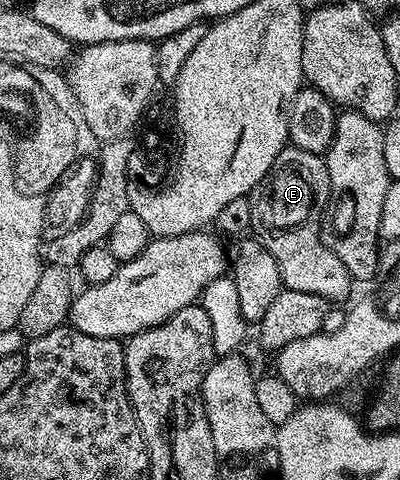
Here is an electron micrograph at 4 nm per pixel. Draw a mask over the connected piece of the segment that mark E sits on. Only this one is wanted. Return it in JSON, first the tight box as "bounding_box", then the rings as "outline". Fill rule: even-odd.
{"bounding_box":[248,145,352,304],"outline":[[[287,145],[286,149],[276,156],[272,168],[268,168],[264,180],[256,184],[256,188],[250,191],[248,197],[252,204],[250,230],[253,237],[262,242],[268,252],[272,252],[272,260],[276,260],[276,268],[280,268],[280,280],[285,289],[312,292],[312,296],[324,296],[331,304],[341,303],[338,302],[341,298],[349,296],[352,279],[348,268],[329,245],[322,243],[322,213],[326,210],[326,201],[332,197],[330,177],[323,155],[304,152],[300,148]]]}

